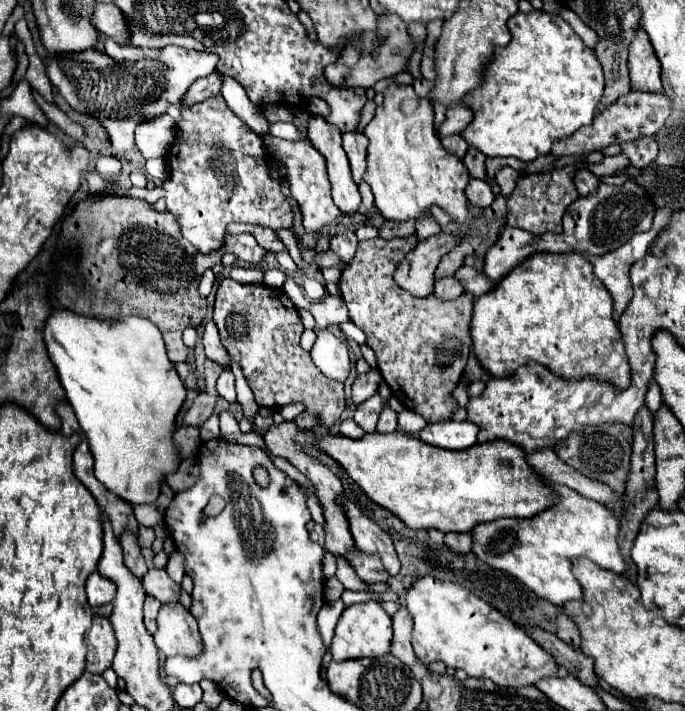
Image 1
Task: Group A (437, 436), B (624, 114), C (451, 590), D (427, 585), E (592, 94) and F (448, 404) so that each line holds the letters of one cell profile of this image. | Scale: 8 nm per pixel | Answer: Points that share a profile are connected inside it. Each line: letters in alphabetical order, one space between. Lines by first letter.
A
B
C D
E
F

